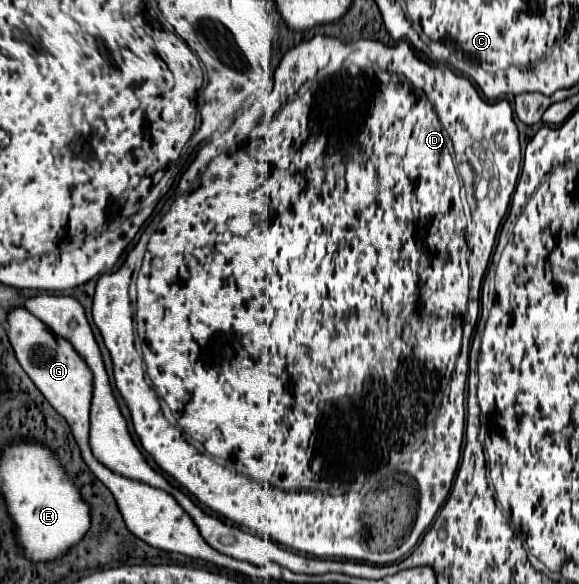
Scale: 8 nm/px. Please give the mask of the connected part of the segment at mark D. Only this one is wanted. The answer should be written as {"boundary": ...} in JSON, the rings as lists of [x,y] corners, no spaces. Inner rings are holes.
{"boundary":[[[313,36],[311,40],[301,42],[283,54],[273,78],[273,90],[267,94],[265,100],[259,100],[257,106],[251,108],[253,122],[245,122],[239,128],[235,128],[237,124],[233,122],[227,132],[219,134],[217,138],[211,138],[211,142],[205,144],[211,146],[209,154],[203,154],[201,158],[199,152],[193,164],[187,168],[183,180],[189,180],[189,186],[173,201],[171,208],[159,222],[157,230],[153,232],[152,227],[147,228],[139,242],[128,252],[127,260],[121,268],[113,274],[103,274],[97,280],[97,290],[93,296],[93,322],[99,328],[107,350],[111,352],[115,386],[131,412],[133,428],[139,436],[141,446],[151,456],[155,456],[153,460],[161,470],[171,474],[201,504],[235,522],[249,533],[275,540],[285,548],[293,548],[295,552],[303,552],[317,558],[371,562],[379,566],[393,564],[405,558],[415,548],[423,532],[431,526],[437,510],[441,508],[452,488],[459,467],[465,430],[463,402],[469,372],[467,357],[479,318],[481,287],[491,252],[495,247],[497,230],[505,212],[509,210],[511,196],[517,185],[521,164],[519,132],[513,122],[513,112],[507,100],[499,100],[495,104],[483,102],[475,86],[465,76],[457,76],[449,66],[431,66],[419,60],[407,42],[399,42],[395,46],[385,46],[375,40],[357,40],[355,44],[343,44],[337,38]],[[463,212],[468,220],[466,228],[463,228]],[[393,440],[397,440],[397,446],[399,440],[423,442],[419,448],[411,448],[411,456],[407,456],[407,462],[399,466],[417,480],[417,488],[419,484],[423,484],[423,488],[419,488],[417,500],[417,488],[411,476],[393,474],[383,480],[377,490],[365,496],[365,508],[361,514],[361,538],[359,496],[355,496],[355,492],[359,492],[359,488],[363,488],[367,480],[379,480],[381,468],[385,468],[387,458],[391,458]]]}

